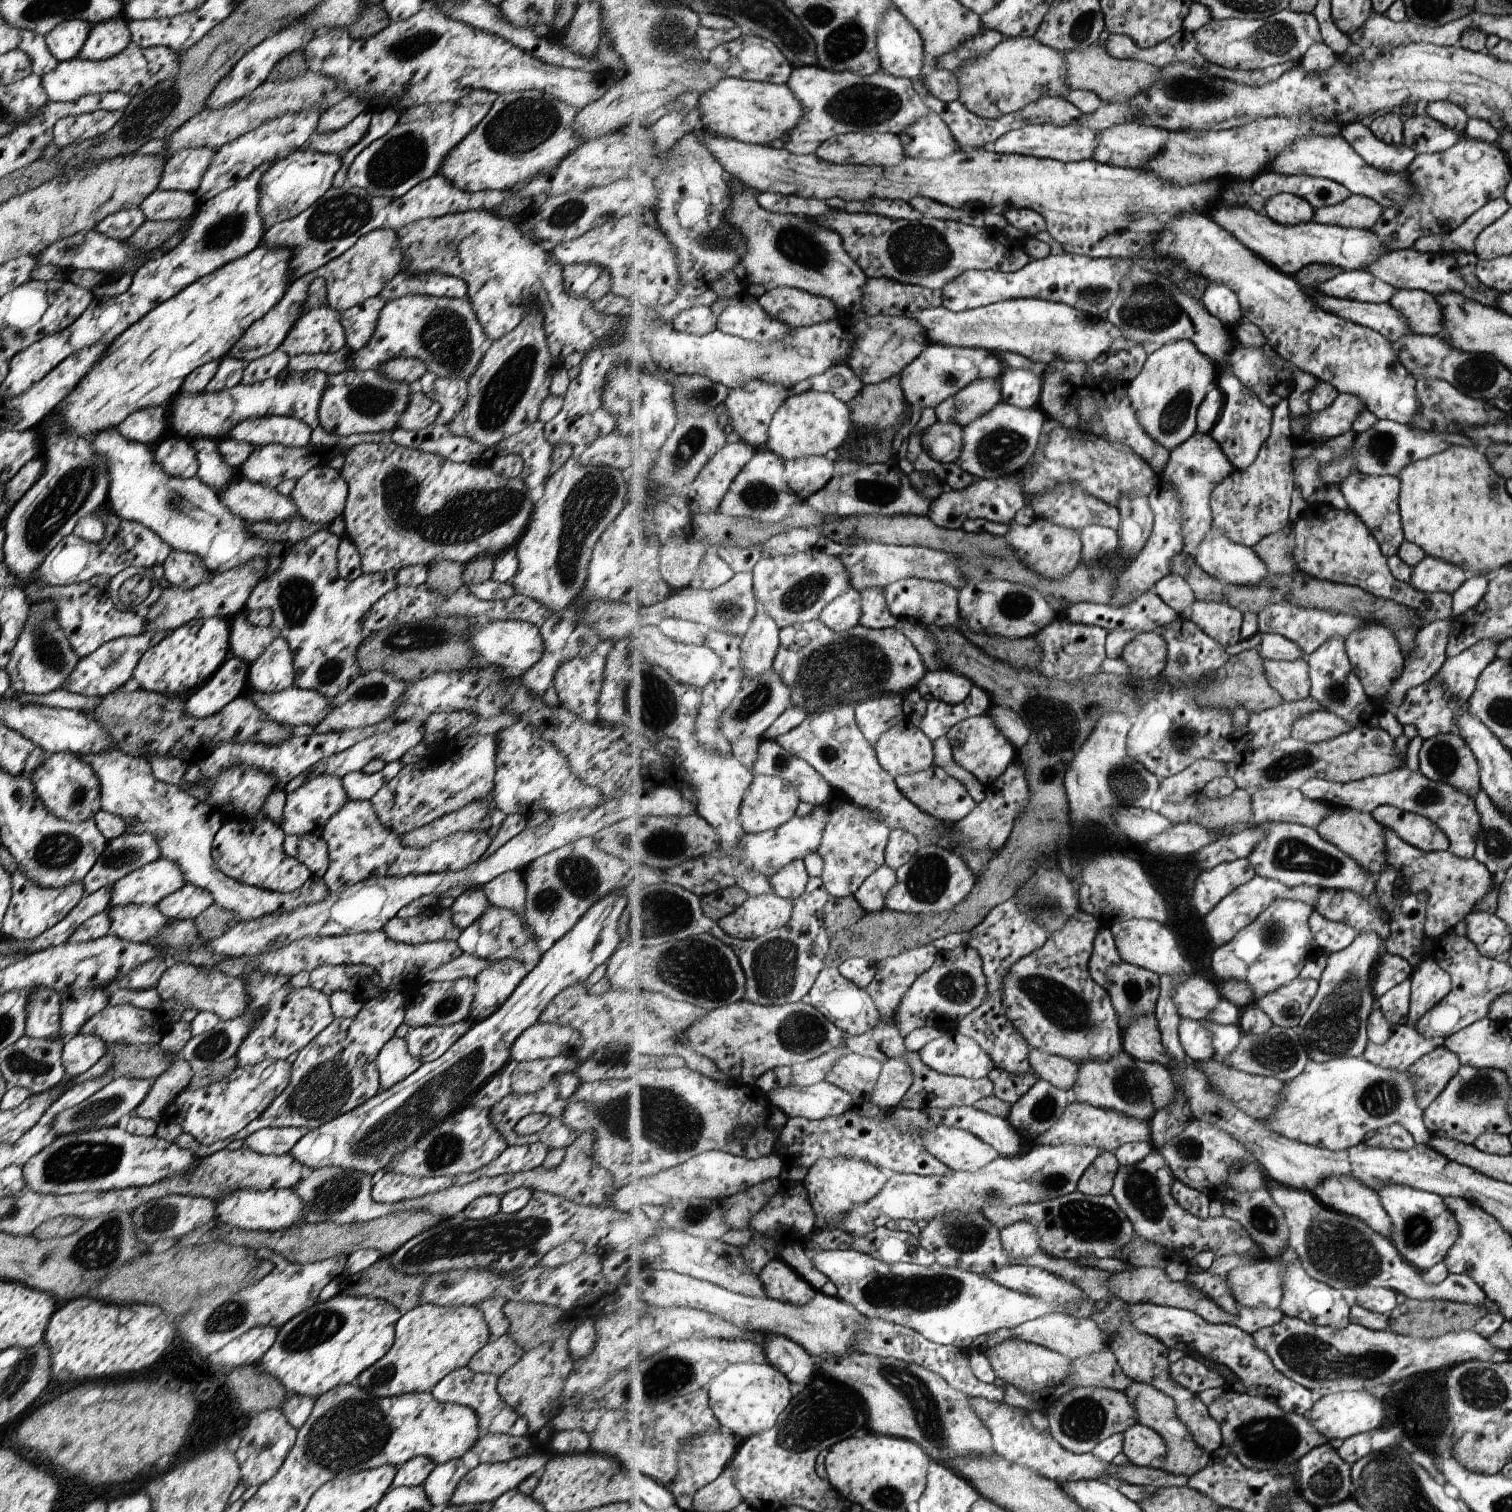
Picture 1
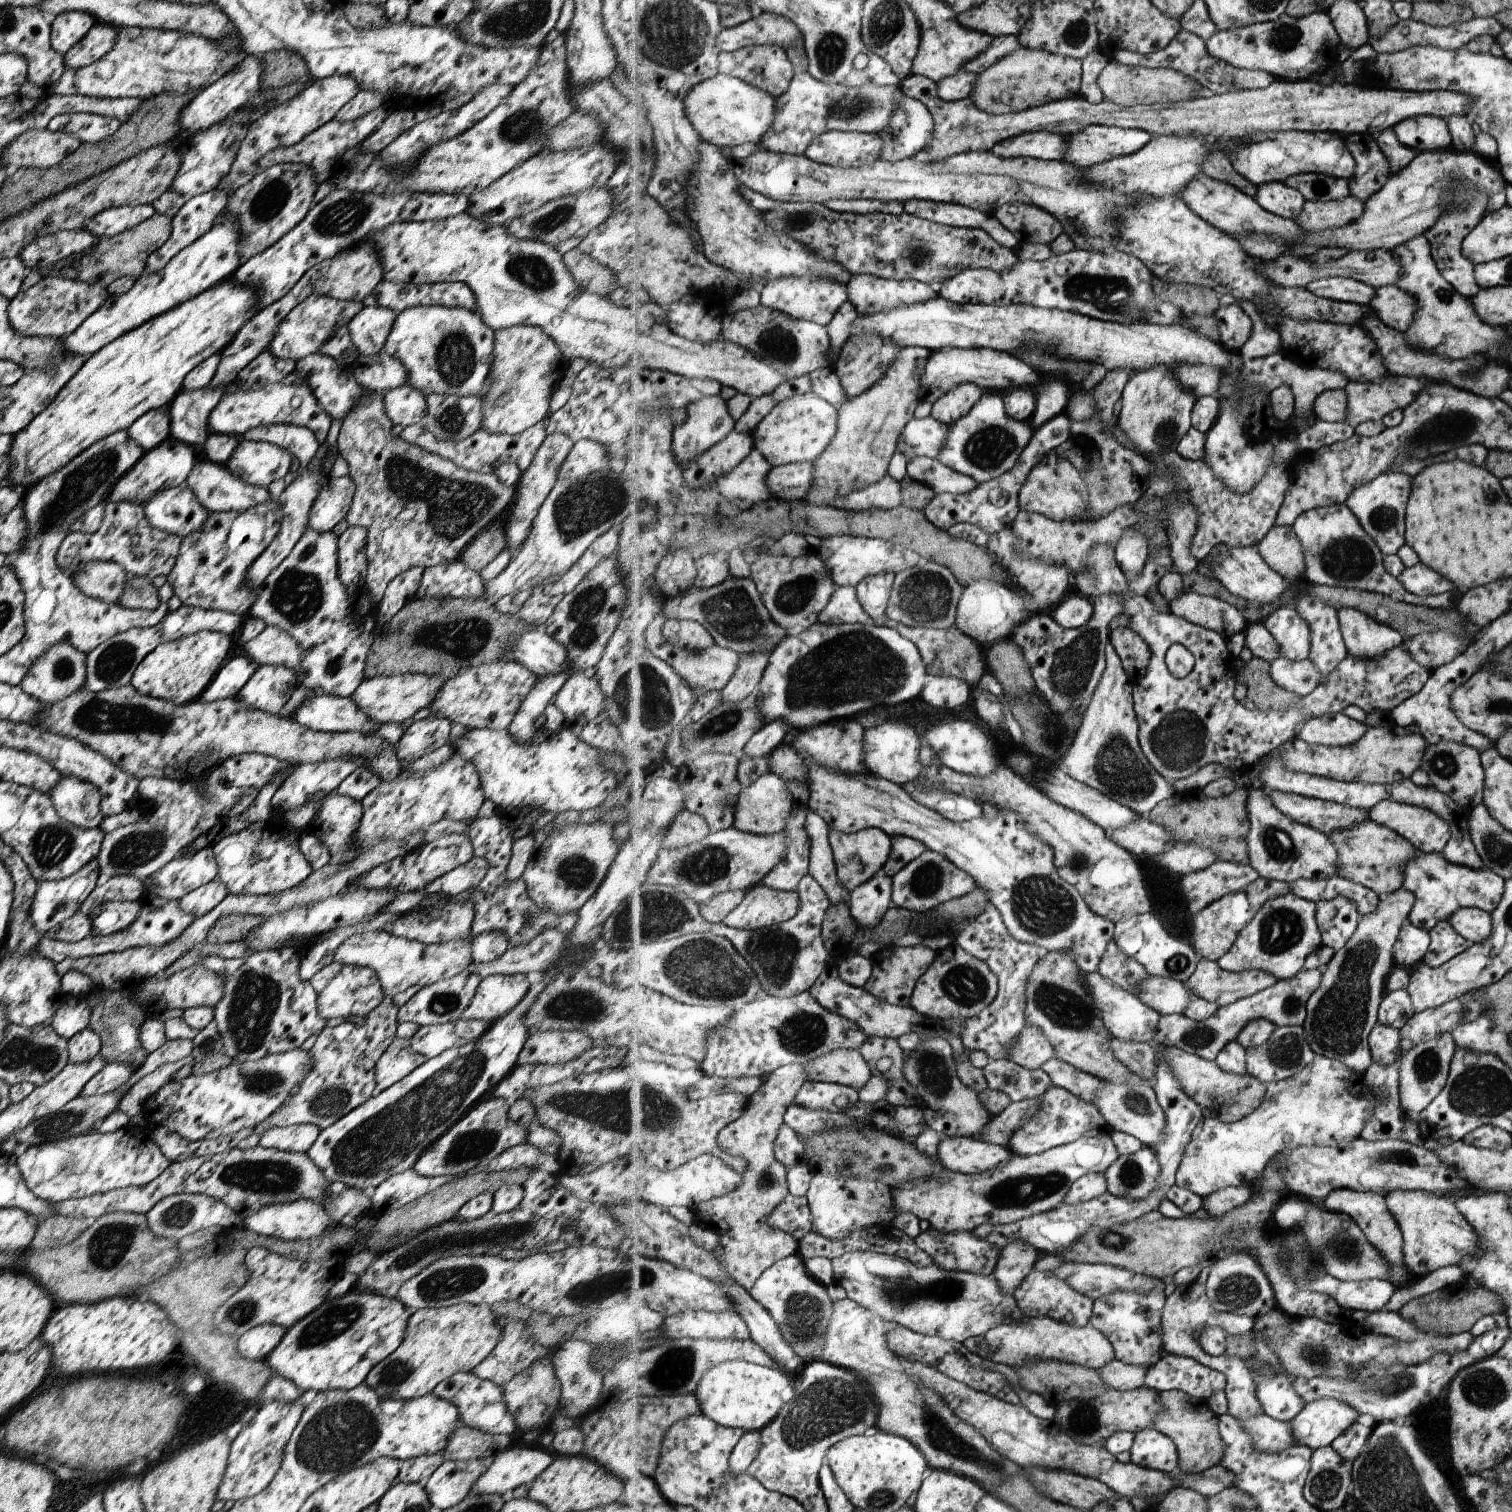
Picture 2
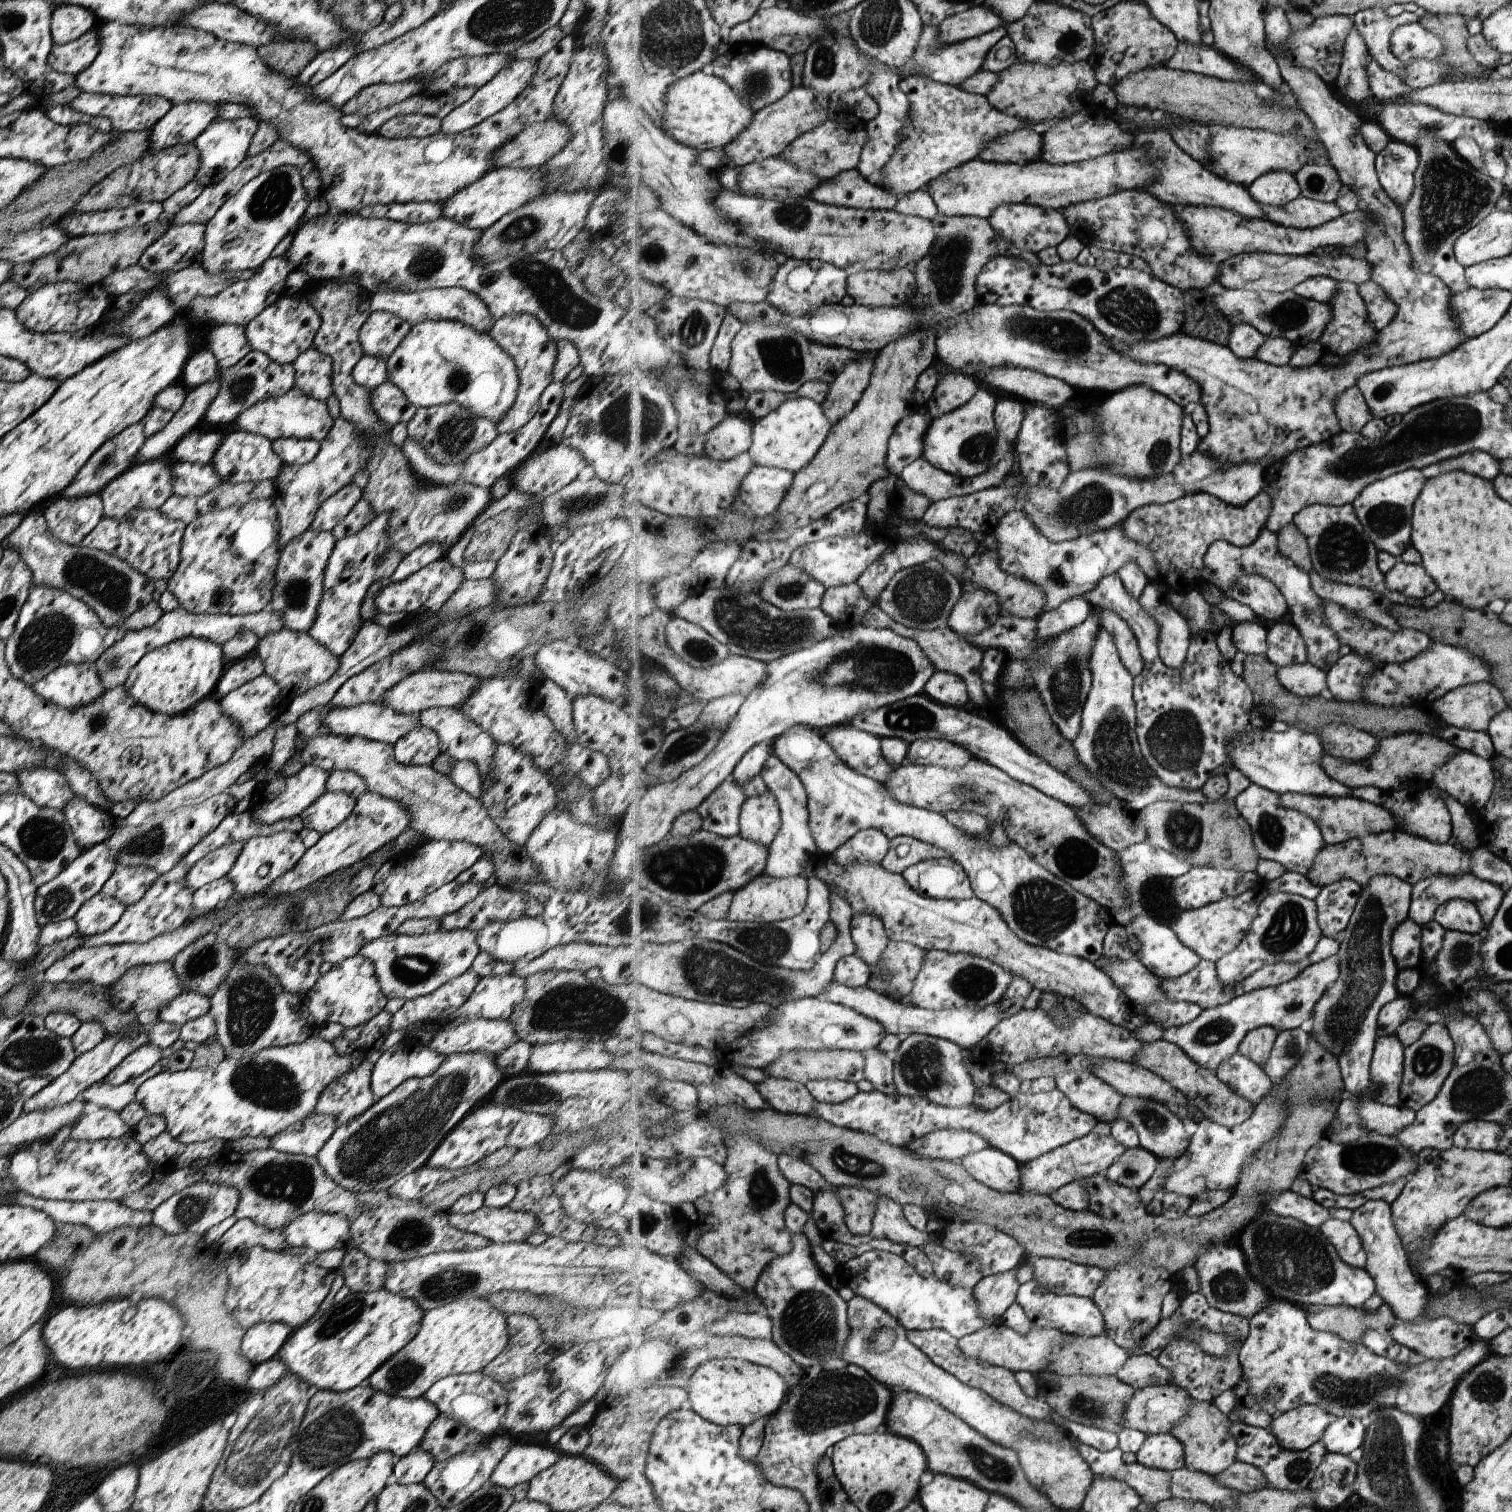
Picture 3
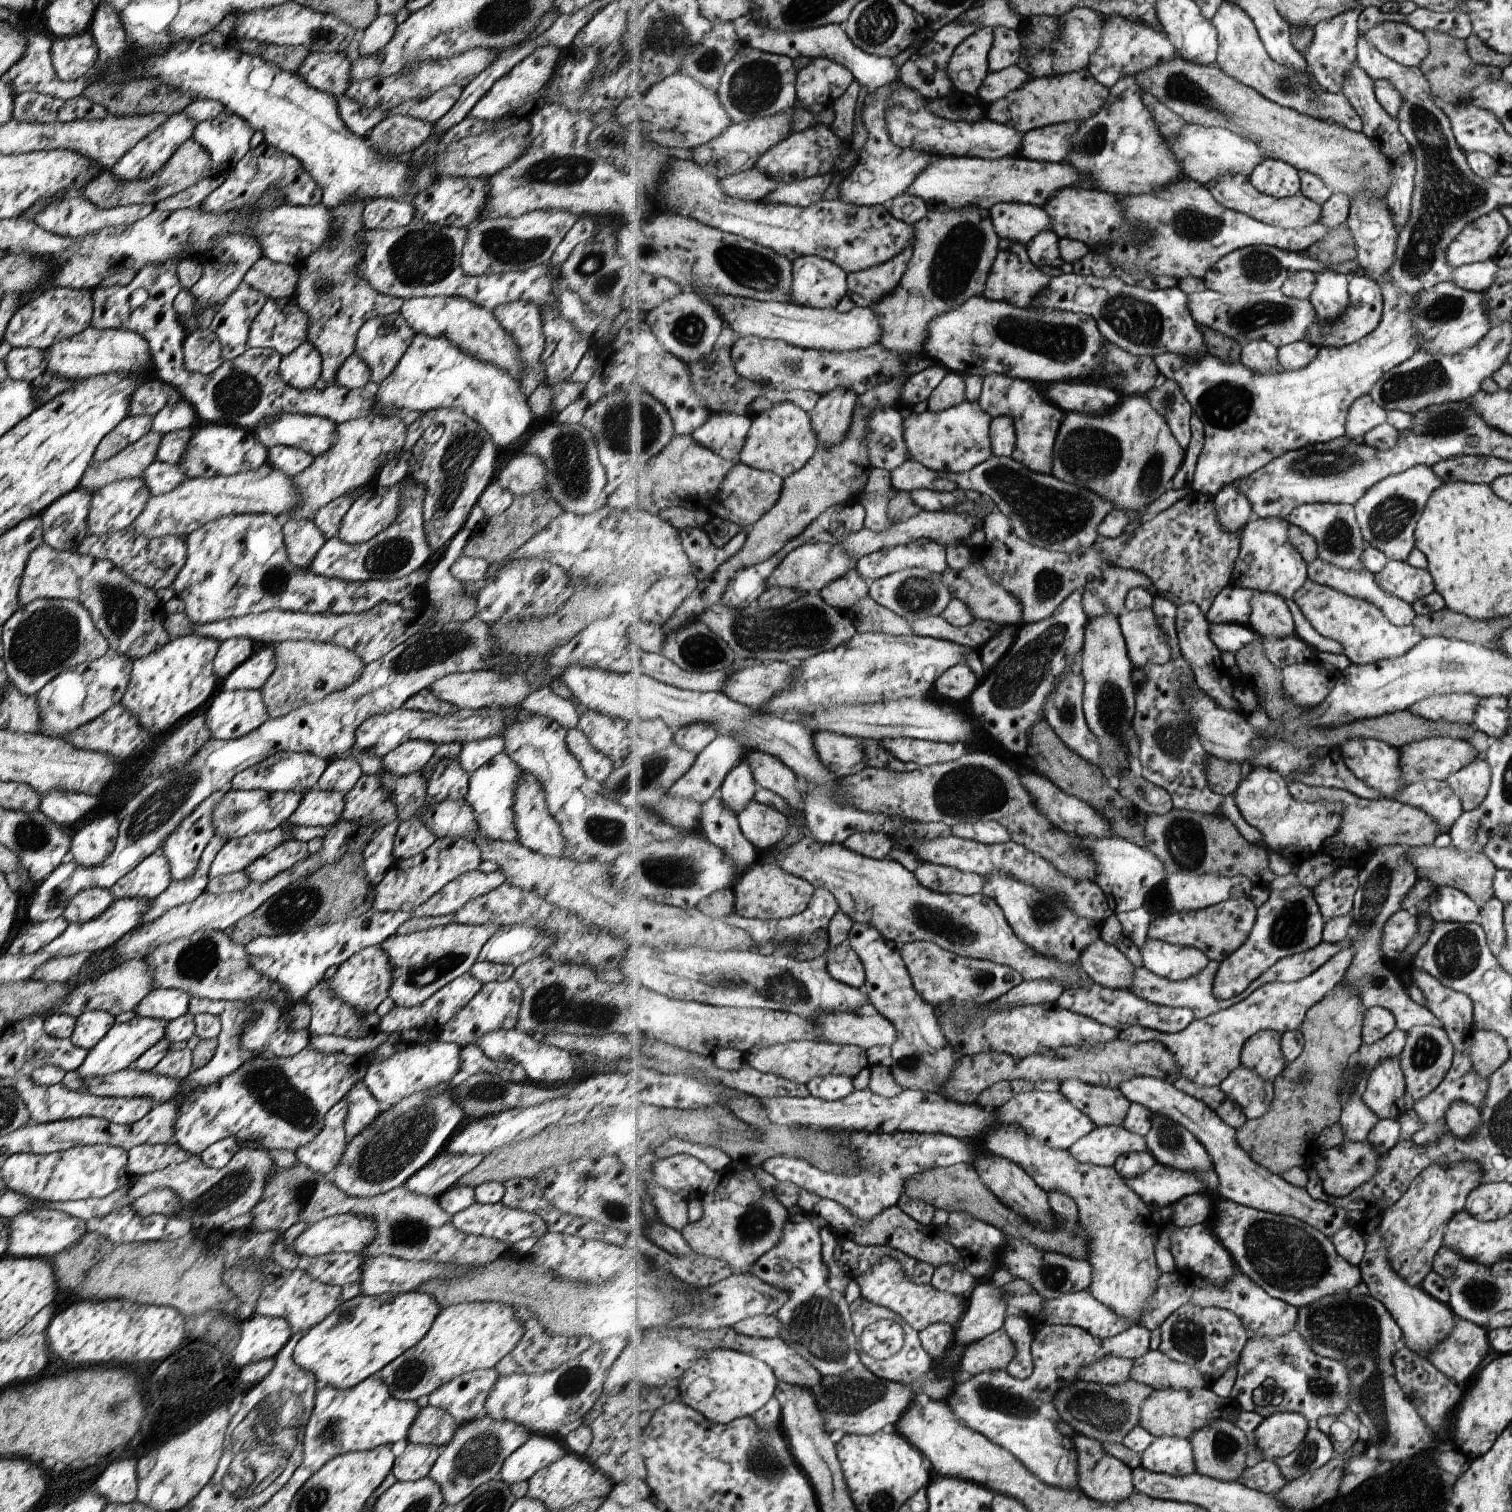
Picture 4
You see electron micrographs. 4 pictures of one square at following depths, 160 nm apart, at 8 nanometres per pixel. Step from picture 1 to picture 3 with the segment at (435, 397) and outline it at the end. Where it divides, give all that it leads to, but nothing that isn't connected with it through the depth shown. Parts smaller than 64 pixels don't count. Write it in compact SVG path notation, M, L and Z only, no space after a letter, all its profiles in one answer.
M455 401L430 407L416 407L413 416L406 422L406 432L427 455L439 465L460 464L471 453L484 449L497 436L496 424L489 419L475 416L470 410L455 404Z

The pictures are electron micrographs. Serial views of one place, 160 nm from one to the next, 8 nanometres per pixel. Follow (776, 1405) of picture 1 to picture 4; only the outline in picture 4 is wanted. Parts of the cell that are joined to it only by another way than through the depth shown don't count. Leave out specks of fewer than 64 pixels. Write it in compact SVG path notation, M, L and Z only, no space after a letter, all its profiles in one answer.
M716 1348L697 1359L683 1376L680 1398L702 1412L711 1422L724 1425L735 1419L754 1415L775 1398L779 1380L774 1368L755 1355L735 1349Z

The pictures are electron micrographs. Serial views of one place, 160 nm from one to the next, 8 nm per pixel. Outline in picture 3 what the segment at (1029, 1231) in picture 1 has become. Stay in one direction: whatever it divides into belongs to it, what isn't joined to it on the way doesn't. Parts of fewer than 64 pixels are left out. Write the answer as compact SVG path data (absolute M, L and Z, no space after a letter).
M1011 1269L990 1277L984 1276L974 1288L983 1326L995 1325L999 1318L1003 1319L1011 1305L1016 1303L1021 1286L1017 1282L1018 1269Z

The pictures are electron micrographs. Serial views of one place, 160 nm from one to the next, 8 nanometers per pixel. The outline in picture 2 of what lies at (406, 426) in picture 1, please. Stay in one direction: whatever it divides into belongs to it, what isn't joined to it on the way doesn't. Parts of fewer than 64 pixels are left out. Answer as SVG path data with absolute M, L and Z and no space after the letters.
M407 382L383 392L382 401L391 426L417 425L426 413L426 399L423 394L410 387Z

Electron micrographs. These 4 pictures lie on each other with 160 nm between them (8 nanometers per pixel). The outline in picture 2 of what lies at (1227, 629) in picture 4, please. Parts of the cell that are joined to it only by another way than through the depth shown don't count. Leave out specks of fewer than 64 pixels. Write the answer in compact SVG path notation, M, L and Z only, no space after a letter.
M1249 622L1243 632L1246 634L1246 646L1253 656L1270 663L1274 663L1280 657L1280 644L1264 623Z

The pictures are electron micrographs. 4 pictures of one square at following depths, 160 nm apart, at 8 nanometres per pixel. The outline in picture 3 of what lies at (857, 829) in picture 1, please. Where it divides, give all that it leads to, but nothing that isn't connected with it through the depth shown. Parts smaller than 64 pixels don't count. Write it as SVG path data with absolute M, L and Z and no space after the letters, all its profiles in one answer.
M879 829L859 831L833 854L844 867L855 863L882 863L890 851L891 838Z

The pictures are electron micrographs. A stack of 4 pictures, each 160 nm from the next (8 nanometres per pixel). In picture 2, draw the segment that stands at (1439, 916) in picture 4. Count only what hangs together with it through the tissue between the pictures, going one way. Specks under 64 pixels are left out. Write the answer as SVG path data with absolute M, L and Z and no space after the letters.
M1461 907L1447 921L1472 944L1489 938L1493 926L1490 913L1483 912L1475 907Z

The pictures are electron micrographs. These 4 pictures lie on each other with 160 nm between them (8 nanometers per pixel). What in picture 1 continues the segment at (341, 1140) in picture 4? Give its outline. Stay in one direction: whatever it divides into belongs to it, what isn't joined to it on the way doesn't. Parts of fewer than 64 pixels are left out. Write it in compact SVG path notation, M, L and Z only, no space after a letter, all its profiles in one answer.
M265 1127L247 1135L243 1148L264 1155L287 1154L307 1131L303 1127Z

